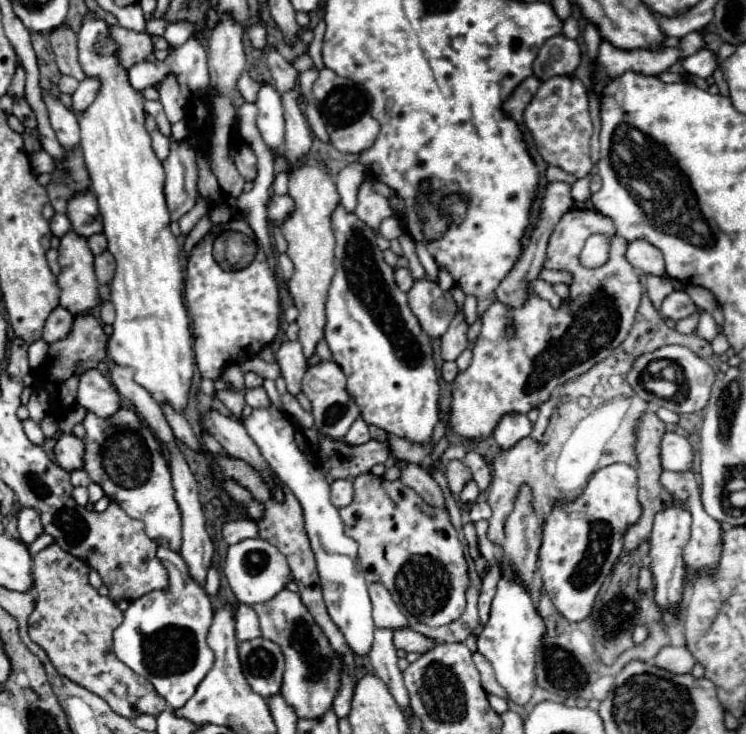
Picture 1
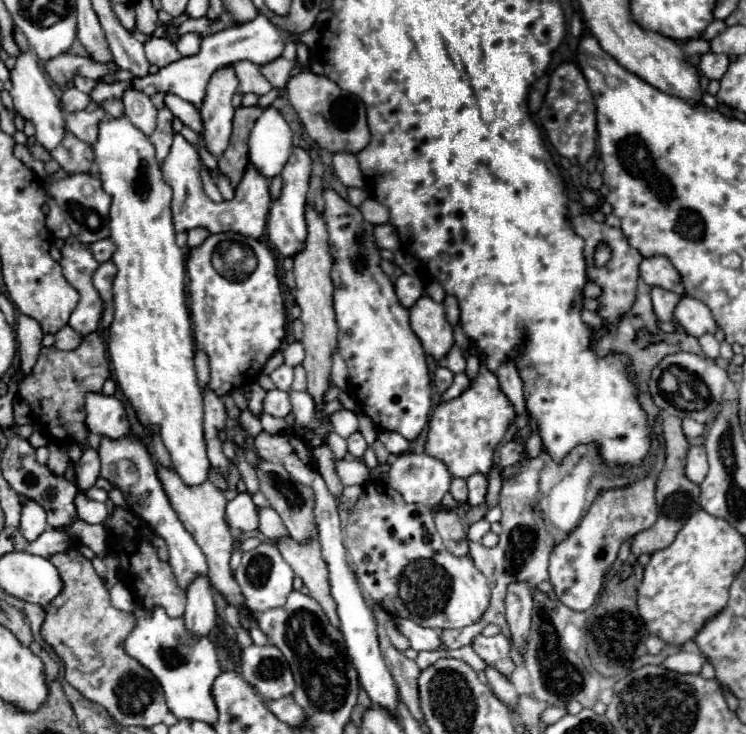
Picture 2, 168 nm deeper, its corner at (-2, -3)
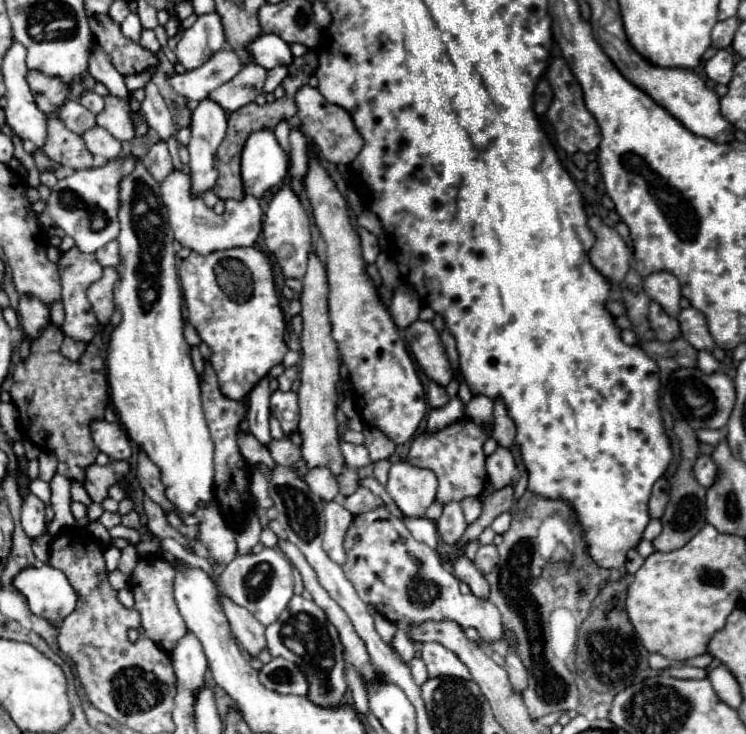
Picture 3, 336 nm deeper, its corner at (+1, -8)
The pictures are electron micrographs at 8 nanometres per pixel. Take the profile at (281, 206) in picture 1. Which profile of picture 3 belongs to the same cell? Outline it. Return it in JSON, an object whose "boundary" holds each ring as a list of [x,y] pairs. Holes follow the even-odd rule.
{"boundary":[[[289,181],[273,195],[264,219],[263,239],[266,250],[275,255],[285,277],[301,279],[307,269],[307,255],[311,249],[311,231],[309,231],[309,215],[301,203],[299,193],[291,189]]]}

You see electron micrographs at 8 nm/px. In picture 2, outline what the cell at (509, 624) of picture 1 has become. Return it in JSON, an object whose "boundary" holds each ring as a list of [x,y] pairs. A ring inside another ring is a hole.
{"boundary":[[[480,634],[472,642],[472,648],[486,664],[496,666],[500,672],[508,676],[514,672],[514,662],[510,660],[510,640],[506,636],[496,634],[492,638],[486,638]]]}

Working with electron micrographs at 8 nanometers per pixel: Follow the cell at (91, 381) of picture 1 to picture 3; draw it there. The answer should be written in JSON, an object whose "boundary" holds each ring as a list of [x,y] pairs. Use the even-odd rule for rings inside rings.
{"boundary":[[[95,419],[91,423],[91,435],[99,451],[107,453],[113,461],[129,459],[131,445],[127,433],[121,429],[119,423],[109,423],[105,419]]]}

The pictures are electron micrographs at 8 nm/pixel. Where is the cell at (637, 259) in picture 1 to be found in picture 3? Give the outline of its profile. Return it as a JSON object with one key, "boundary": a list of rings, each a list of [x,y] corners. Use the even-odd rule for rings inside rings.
{"boundary":[[[669,271],[651,273],[643,279],[643,287],[645,287],[645,293],[653,301],[663,305],[663,309],[667,309],[667,313],[671,313],[671,317],[679,315],[681,289],[679,289],[679,279],[673,273],[669,273]]]}

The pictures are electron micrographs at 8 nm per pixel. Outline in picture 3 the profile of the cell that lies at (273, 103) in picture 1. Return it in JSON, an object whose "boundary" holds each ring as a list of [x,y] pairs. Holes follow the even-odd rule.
{"boundary":[[[259,129],[249,135],[243,157],[241,177],[245,193],[263,197],[275,185],[281,185],[289,173],[289,155],[279,145],[273,129]]]}

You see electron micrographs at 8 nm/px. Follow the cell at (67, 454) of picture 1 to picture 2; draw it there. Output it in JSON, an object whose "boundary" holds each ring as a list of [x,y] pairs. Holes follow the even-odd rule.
{"boundary":[[[86,448],[82,452],[80,462],[74,466],[76,470],[76,486],[80,492],[86,492],[86,488],[92,488],[100,476],[100,460],[98,452],[92,448]]]}

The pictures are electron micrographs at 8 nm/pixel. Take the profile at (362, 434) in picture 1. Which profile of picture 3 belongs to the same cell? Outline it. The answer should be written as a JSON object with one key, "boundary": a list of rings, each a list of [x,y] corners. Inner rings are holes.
{"boundary":[[[341,443],[341,451],[343,451],[343,457],[345,457],[345,463],[353,469],[357,467],[365,467],[371,463],[369,459],[369,453],[363,445],[353,445],[353,443]]]}

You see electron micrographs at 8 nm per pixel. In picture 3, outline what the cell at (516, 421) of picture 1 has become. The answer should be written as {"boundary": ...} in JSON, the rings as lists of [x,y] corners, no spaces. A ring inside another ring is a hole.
{"boundary":[[[499,447],[493,455],[487,457],[487,477],[495,489],[507,485],[507,481],[519,479],[519,469],[515,469],[515,461],[507,449]]]}

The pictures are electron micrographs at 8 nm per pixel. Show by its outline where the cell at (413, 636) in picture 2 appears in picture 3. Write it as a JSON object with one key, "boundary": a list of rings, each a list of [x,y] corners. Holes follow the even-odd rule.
{"boundary":[[[413,641],[413,645],[419,645],[421,659],[427,665],[429,677],[451,675],[451,677],[459,677],[459,679],[469,679],[469,669],[463,665],[463,661],[453,651],[443,647],[441,643],[417,643],[417,641]]]}

